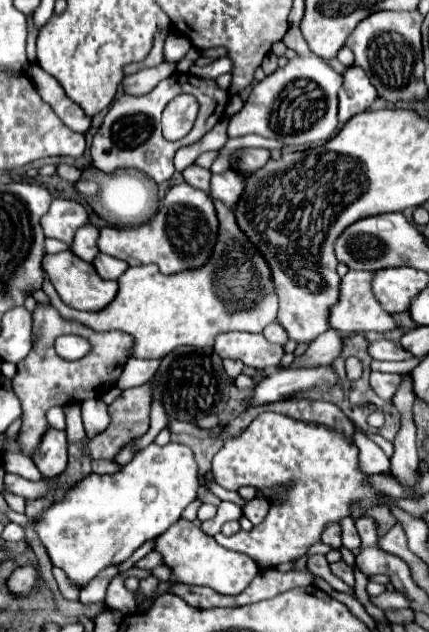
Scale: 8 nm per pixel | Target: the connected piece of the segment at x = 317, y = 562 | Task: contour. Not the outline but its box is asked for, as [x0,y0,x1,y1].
[306,554,356,596]

